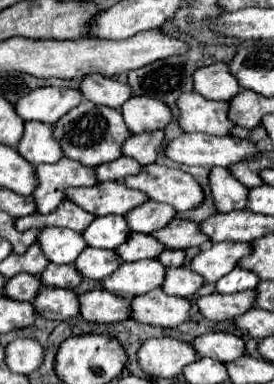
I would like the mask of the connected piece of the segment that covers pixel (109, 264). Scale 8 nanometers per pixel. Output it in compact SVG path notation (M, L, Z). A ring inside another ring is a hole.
M84 248L78 260L74 262L78 272L90 280L102 280L112 274L120 266L120 258L114 250L98 250L98 248Z

